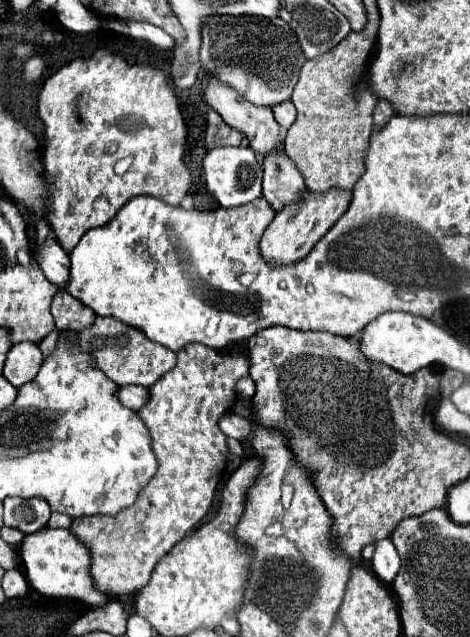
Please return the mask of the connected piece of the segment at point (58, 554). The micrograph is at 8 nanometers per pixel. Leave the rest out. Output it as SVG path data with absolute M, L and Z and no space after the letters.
M43 528L39 532L27 534L21 542L21 564L25 578L31 586L43 596L51 598L77 598L89 604L91 608L103 608L109 604L105 594L99 594L93 588L93 580L89 576L89 552L87 548L69 532L69 530L53 530Z

